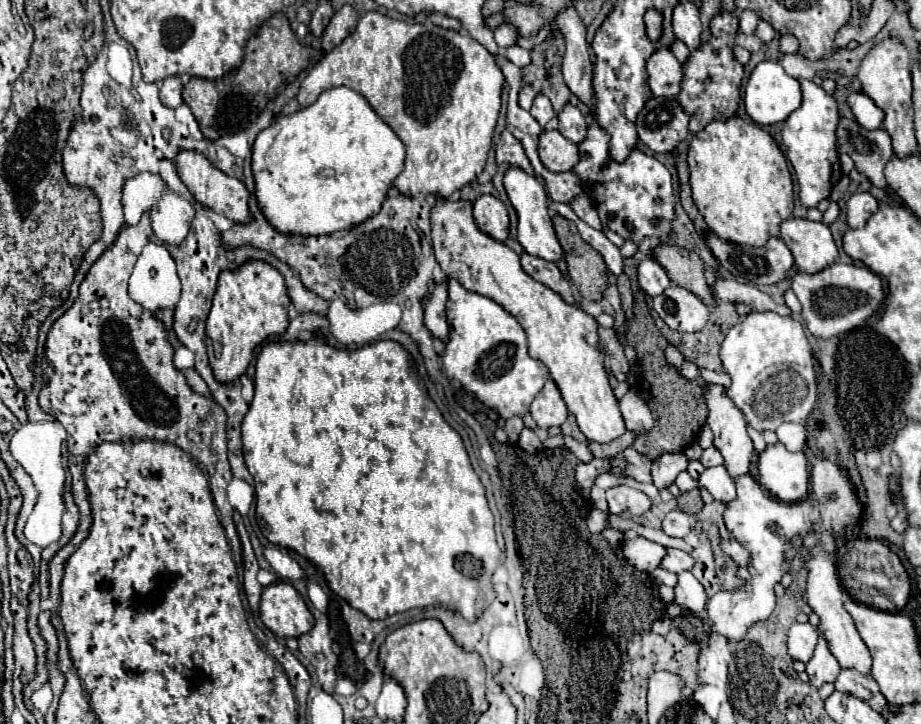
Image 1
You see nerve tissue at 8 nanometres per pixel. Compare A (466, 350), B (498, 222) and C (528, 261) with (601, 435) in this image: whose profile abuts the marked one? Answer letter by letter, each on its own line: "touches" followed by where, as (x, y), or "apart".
A: touches (512, 316)
B: touches (481, 230)
C: touches (545, 286)

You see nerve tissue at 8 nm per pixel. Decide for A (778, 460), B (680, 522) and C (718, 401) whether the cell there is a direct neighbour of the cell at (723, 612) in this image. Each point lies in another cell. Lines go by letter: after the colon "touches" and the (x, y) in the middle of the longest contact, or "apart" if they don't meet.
A: touches (775, 497)
B: apart
C: touches (741, 476)

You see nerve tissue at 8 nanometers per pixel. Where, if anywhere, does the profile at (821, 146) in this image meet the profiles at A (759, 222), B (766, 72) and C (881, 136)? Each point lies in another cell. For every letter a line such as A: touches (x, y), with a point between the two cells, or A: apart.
A: touches (786, 159)
B: touches (798, 107)
C: touches (836, 137)

